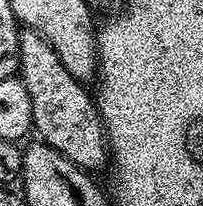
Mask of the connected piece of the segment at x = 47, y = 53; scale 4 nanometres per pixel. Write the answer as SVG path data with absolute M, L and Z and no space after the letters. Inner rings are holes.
M30 30L20 33L18 75L31 98L33 127L40 141L89 172L110 161L105 125L101 123L92 95L88 95L87 88L63 68L54 49Z

